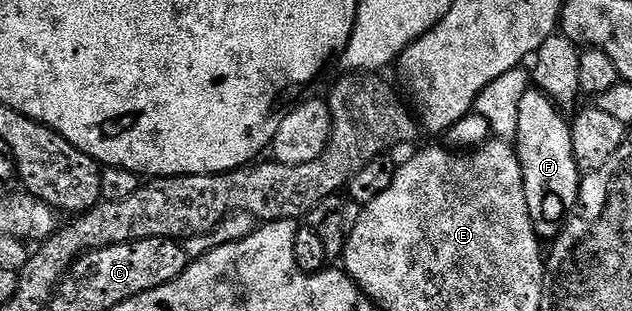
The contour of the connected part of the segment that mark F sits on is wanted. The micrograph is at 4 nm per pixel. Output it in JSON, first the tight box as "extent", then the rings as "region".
{"extent":[516,87,580,243],"region":[[[530,87],[520,101],[518,138],[516,140],[518,161],[522,165],[524,195],[528,199],[528,215],[532,219],[534,234],[546,243],[553,242],[562,234],[566,218],[574,212],[574,207],[578,204],[580,184],[580,174],[572,155],[571,122],[562,118],[562,113],[558,108],[559,106],[540,89]]]}

